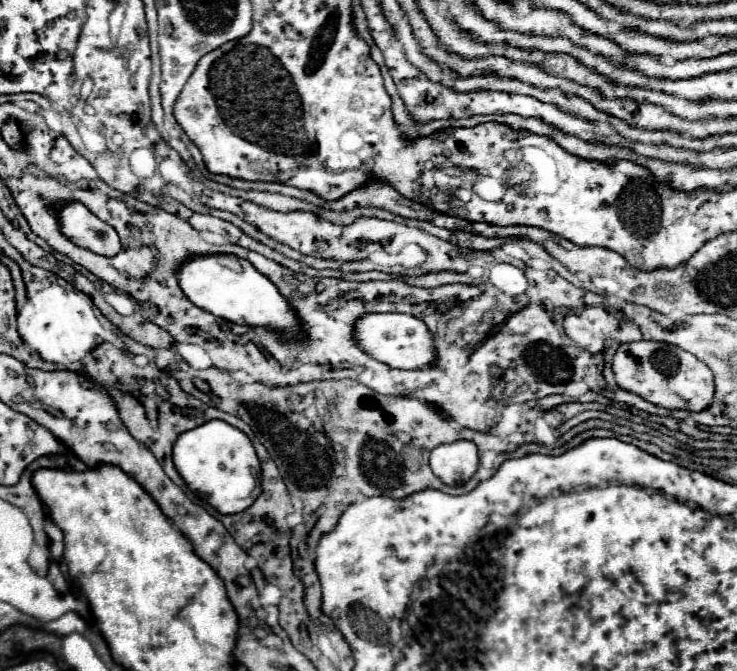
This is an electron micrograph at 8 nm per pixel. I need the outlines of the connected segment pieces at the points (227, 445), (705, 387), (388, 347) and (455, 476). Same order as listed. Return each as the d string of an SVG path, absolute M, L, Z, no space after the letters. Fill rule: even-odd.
M206 421L178 437L174 443L174 465L188 487L220 513L240 513L262 493L260 459L246 433L226 421Z
M656 341L624 343L614 355L612 370L616 375L616 383L624 391L636 393L642 399L670 411L686 409L698 413L708 409L714 397L712 371L702 361L698 361L692 353L682 351L676 345L656 343Z
M370 313L370 315L362 317L362 321L358 321L358 325L354 329L354 337L368 355L372 355L374 359L378 359L390 367L396 367L396 369L412 371L412 369L434 367L436 357L438 357L436 345L432 343L434 335L426 327L426 323L414 315Z
M472 441L438 445L430 453L430 469L444 485L462 485L478 469L478 449Z

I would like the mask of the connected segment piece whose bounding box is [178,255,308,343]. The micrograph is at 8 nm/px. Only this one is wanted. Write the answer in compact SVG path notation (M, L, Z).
M234 255L194 257L180 267L178 281L186 297L196 307L220 319L232 321L236 325L264 327L268 331L274 331L284 343L308 339L308 333L302 327L298 311L290 305L290 301L278 291L278 287L270 279L260 271L256 271L246 259Z

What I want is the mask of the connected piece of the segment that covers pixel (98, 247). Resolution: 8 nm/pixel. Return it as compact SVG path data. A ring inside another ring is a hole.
M82 203L68 205L66 211L60 213L60 225L62 233L70 241L98 255L114 257L122 249L118 233L108 223L90 213Z

